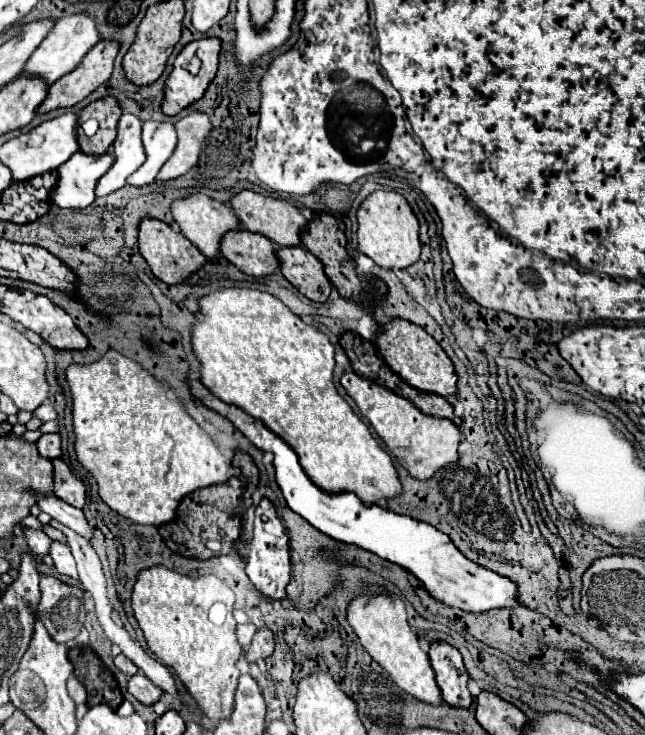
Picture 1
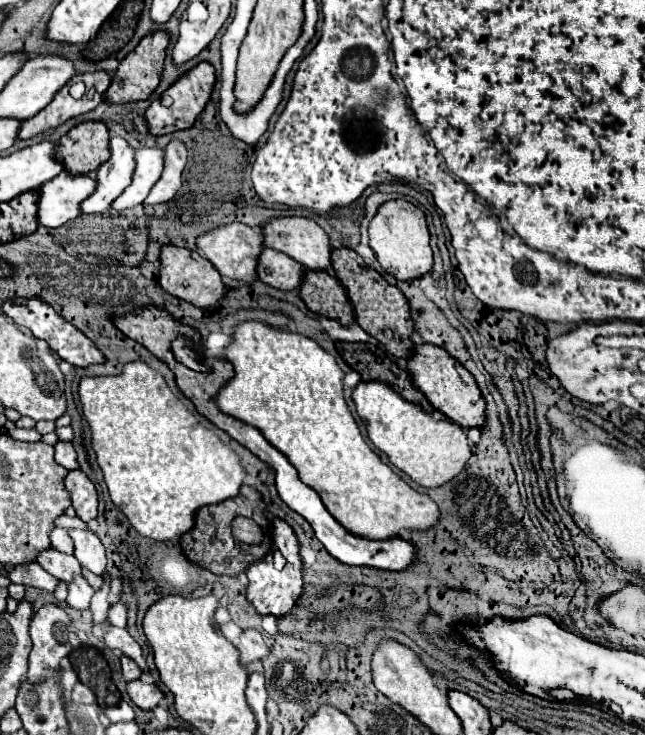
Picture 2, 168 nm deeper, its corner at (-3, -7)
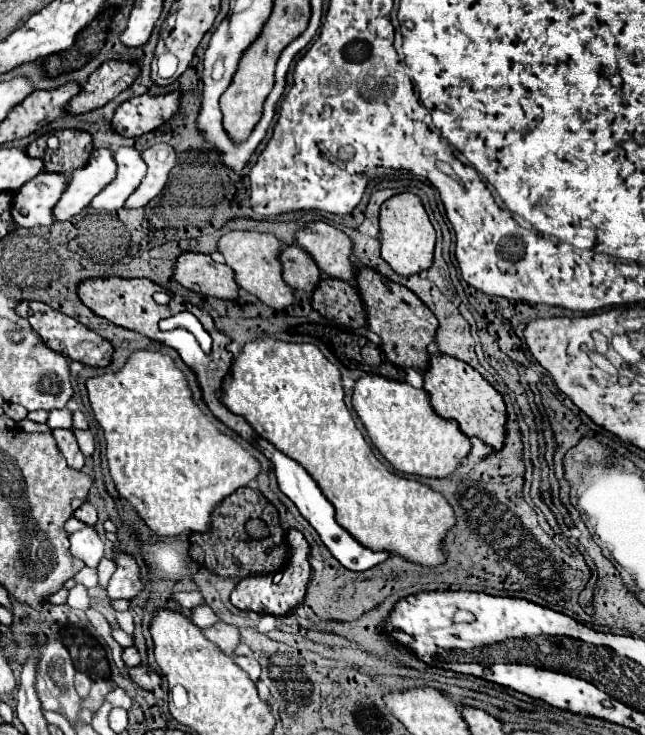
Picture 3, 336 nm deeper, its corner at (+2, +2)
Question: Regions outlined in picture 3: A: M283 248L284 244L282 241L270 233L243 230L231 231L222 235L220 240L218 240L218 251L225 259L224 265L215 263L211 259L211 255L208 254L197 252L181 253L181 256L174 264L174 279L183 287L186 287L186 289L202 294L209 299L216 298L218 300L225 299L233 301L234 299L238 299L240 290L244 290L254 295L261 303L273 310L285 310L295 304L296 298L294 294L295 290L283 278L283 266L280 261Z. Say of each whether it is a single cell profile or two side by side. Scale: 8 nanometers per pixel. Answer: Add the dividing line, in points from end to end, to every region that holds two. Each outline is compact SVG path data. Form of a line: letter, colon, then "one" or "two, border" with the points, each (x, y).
A: two, border (225, 264), (234, 273), (236, 283), (241, 289)

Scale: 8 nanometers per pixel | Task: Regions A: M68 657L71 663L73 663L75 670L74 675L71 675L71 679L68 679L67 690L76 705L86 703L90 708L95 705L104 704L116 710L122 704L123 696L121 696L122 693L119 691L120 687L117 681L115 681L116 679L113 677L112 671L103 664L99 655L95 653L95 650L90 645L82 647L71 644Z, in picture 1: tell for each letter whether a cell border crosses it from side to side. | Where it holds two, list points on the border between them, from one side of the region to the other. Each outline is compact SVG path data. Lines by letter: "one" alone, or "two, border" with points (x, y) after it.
A: two, border (74, 675), (85, 687), (87, 693), (86, 702)

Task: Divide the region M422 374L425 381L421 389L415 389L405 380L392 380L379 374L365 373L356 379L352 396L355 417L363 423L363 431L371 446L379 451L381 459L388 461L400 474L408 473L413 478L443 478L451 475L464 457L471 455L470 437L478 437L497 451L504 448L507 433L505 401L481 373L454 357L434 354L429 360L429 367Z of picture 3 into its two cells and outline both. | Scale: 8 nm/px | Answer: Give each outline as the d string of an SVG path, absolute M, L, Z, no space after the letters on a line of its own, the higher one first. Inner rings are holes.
M434 354L429 360L429 367L422 374L425 380L422 389L425 389L425 392L428 393L431 406L435 409L437 415L458 423L458 428L463 434L467 437L478 437L491 449L501 451L504 448L507 433L507 427L505 427L507 425L505 401L501 393L495 390L483 378L481 373L454 357L448 357L446 354Z
M365 373L356 379L353 392L353 407L357 421L364 425L365 435L371 446L374 446L384 459L393 465L400 474L408 473L413 478L416 476L425 478L443 478L451 475L462 463L464 457L471 455L470 437L463 434L458 428L458 423L437 415L431 406L429 395L425 389L415 389L405 380L392 380L379 376L379 374Z

